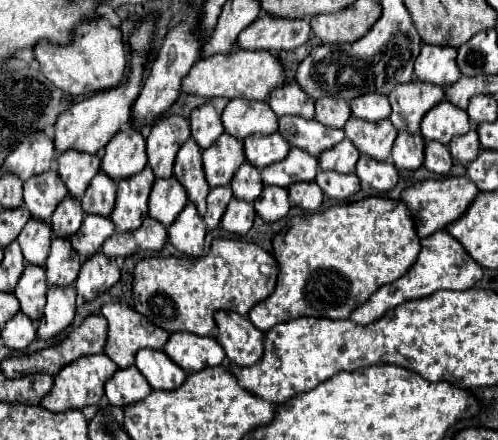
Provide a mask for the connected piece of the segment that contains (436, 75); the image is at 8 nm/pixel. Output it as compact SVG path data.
M425 44L415 60L415 76L423 82L449 86L459 80L459 66L455 64L457 48Z

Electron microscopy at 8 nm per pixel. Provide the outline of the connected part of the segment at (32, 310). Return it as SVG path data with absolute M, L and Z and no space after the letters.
M27 264L13 294L17 296L21 310L31 320L39 320L43 316L45 292L47 292L45 268L35 268L35 264Z

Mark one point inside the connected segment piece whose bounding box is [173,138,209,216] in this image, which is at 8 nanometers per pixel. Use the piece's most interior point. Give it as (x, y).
(188, 170)

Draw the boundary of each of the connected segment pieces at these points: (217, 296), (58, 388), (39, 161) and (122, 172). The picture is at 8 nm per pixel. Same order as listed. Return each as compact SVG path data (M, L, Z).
M217 238L211 244L209 254L201 258L175 258L175 256L145 256L135 264L133 270L133 308L139 310L149 322L163 328L165 332L179 332L187 330L199 336L211 336L215 328L213 314L217 310L235 310L241 316L259 302L265 300L277 282L279 268L275 258L259 248L253 242L245 240L231 240L231 238Z
M95 354L95 356L83 356L71 364L67 364L67 368L63 368L63 372L55 374L53 378L53 388L51 392L43 398L43 408L53 410L53 412L65 412L65 410L81 410L85 406L93 406L99 404L99 400L103 398L103 386L107 382L107 378L117 370L115 362L111 362L105 354Z
M31 132L19 142L15 152L7 156L1 170L11 172L23 180L29 180L31 176L49 170L55 156L57 152L53 140L45 132Z
M125 124L107 144L101 168L113 180L123 180L127 176L139 174L145 168L145 164L147 164L145 138L139 130Z

